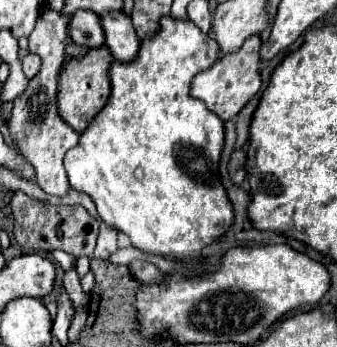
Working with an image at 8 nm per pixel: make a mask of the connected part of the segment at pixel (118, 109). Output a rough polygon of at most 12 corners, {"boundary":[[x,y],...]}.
{"boundary":[[164,17],[112,63],[72,189],[144,253],[204,271],[232,225],[220,49]]}

